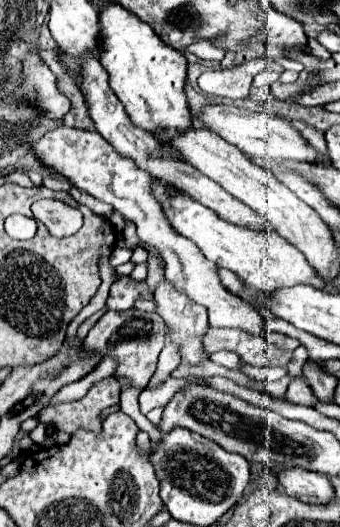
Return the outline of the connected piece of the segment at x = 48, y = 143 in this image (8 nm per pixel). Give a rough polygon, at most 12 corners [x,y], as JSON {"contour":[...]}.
{"contour":[[58,126],[30,144],[50,174],[110,204],[164,258],[210,326],[264,336],[262,316],[180,236],[152,176],[96,132]]}

